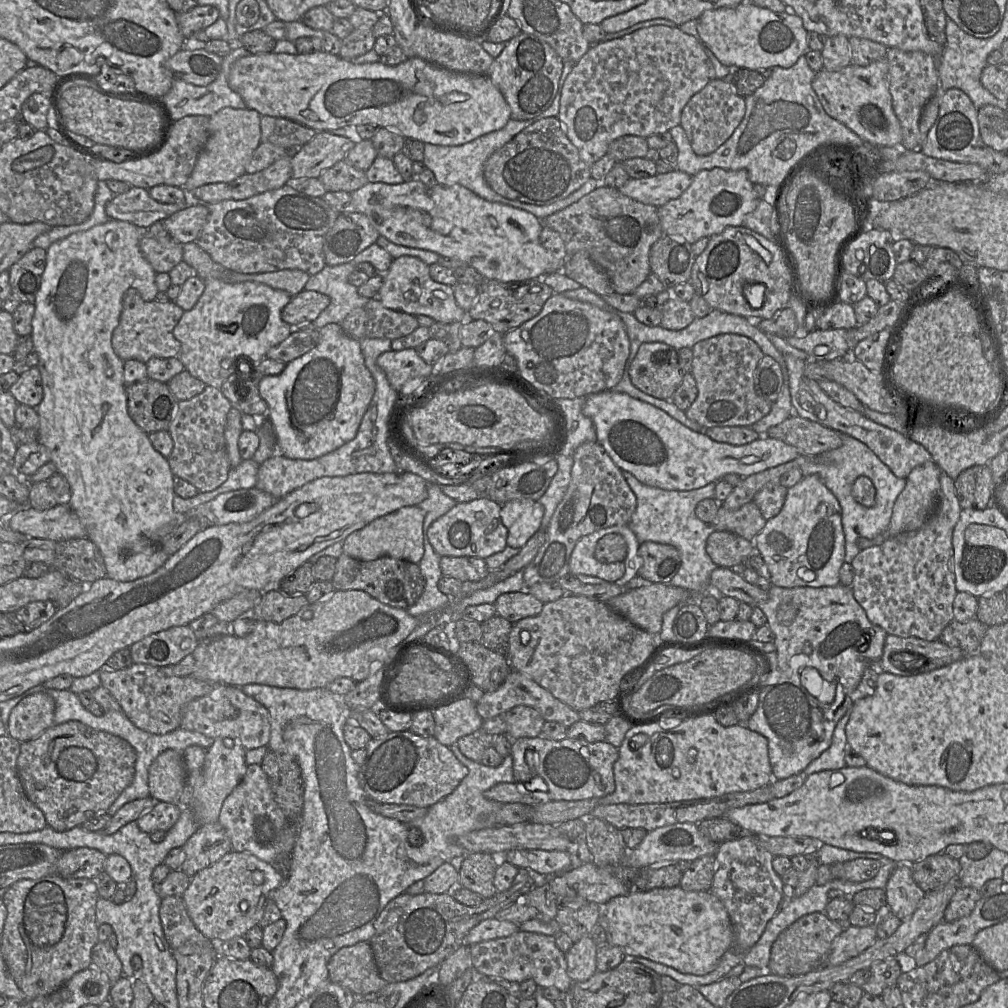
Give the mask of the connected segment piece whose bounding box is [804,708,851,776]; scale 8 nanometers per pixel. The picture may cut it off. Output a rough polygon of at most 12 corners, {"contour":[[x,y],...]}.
{"contour":[[851,708],[836,724],[830,747],[804,770],[806,776],[846,767],[845,728]]}

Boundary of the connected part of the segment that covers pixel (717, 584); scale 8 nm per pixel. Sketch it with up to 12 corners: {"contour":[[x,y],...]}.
{"contour":[[730,568],[710,575],[716,594],[752,607],[768,599],[768,591],[749,584]]}

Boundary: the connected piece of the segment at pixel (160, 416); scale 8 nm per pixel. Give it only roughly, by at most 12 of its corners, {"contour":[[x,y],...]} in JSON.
{"contour":[[167,383],[126,384],[130,418],[147,434],[167,430],[178,400]]}

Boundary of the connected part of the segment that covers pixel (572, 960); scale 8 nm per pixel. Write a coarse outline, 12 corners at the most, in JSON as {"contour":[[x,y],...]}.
{"contour":[[590,936],[565,954],[573,983],[596,972],[597,946]]}

